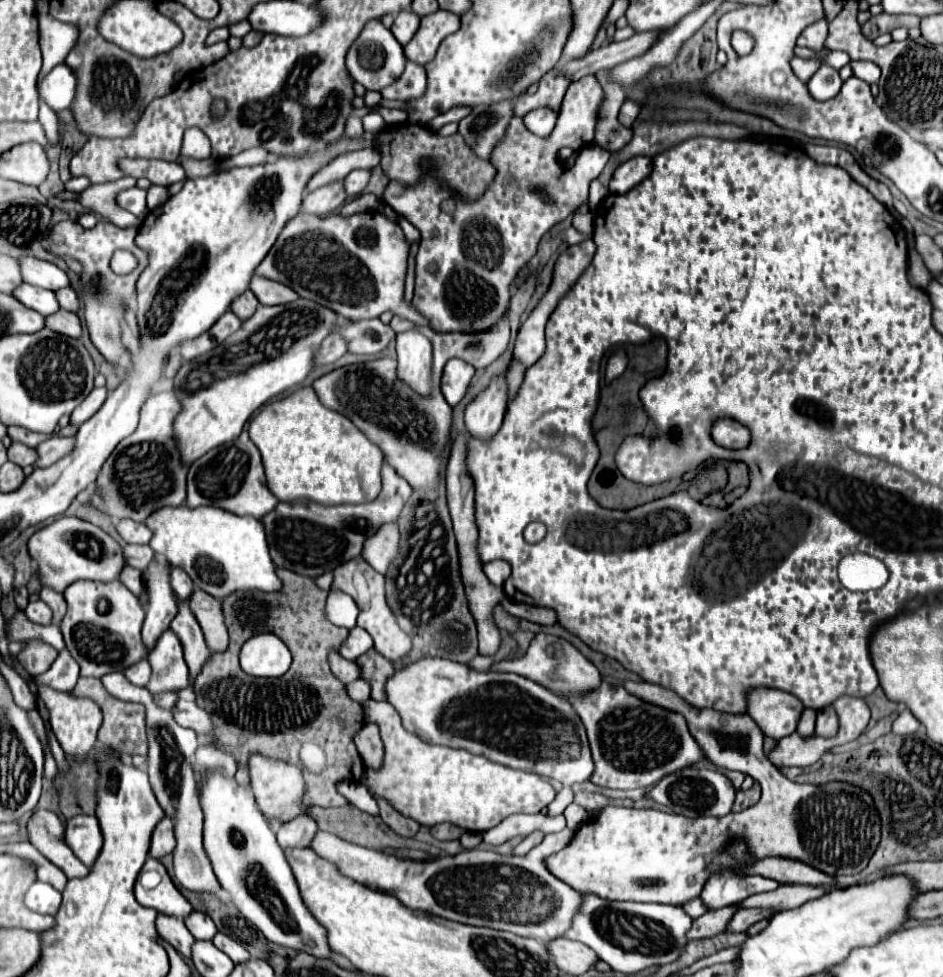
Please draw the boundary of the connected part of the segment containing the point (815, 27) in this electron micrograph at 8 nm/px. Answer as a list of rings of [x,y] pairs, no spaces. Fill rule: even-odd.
[[[817,20],[815,24],[809,24],[797,38],[797,46],[807,46],[813,50],[821,50],[823,42],[827,38],[827,20]]]

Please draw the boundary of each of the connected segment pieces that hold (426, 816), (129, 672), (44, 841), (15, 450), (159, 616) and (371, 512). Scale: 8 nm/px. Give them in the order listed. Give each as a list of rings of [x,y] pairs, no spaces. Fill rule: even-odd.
[[[367,700],[363,708],[365,720],[379,724],[385,744],[383,768],[365,770],[363,784],[371,794],[387,798],[395,810],[419,824],[435,826],[439,822],[451,822],[471,832],[485,832],[511,814],[537,814],[555,798],[553,786],[539,774],[505,768],[467,750],[423,742],[403,728],[397,710],[387,702]]]
[[[147,660],[137,662],[135,666],[131,666],[131,668],[125,670],[125,676],[127,676],[129,682],[133,682],[137,686],[147,686],[147,682],[151,680],[151,666],[149,666]]]
[[[35,812],[29,818],[29,842],[55,866],[59,866],[67,878],[85,878],[89,874],[89,868],[71,852],[71,848],[65,844],[65,828],[59,822],[55,812]]]
[[[13,442],[13,444],[9,446],[9,460],[11,460],[11,462],[15,462],[17,466],[25,468],[25,466],[29,466],[29,464],[35,464],[37,454],[35,454],[35,450],[33,450],[33,448],[27,448],[25,444]]]
[[[155,558],[147,568],[147,616],[143,622],[143,640],[153,648],[153,642],[169,628],[171,620],[179,612],[177,596],[171,588],[171,564],[163,558]]]
[[[383,466],[383,490],[375,502],[357,506],[315,506],[315,502],[295,502],[279,506],[263,518],[267,530],[267,542],[275,566],[287,568],[291,572],[317,578],[325,572],[333,572],[339,564],[361,558],[363,542],[371,538],[383,524],[397,522],[403,506],[409,502],[413,488],[407,480],[399,478],[391,466]]]

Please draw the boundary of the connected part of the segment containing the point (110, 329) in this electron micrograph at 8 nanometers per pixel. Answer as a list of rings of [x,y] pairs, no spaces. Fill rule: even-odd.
[[[65,220],[65,222],[55,224],[47,238],[53,254],[59,254],[59,256],[67,254],[83,264],[83,294],[87,294],[87,298],[83,298],[83,304],[85,304],[85,322],[89,328],[89,336],[91,336],[91,342],[97,346],[97,350],[115,364],[121,364],[125,356],[125,348],[121,342],[123,310],[125,310],[129,296],[135,292],[135,282],[139,274],[147,266],[147,254],[143,254],[135,246],[135,234],[137,234],[137,228],[135,230],[119,228],[107,220],[99,220],[97,226],[91,230],[81,228],[75,220]],[[115,250],[129,250],[139,260],[137,268],[129,272],[127,276],[115,274],[109,266]]]

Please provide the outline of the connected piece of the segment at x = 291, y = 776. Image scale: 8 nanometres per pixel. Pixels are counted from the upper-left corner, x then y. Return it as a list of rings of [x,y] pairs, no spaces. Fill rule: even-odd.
[[[259,752],[249,756],[249,778],[251,778],[251,790],[257,798],[257,806],[263,812],[267,820],[277,820],[279,824],[287,824],[295,820],[297,816],[311,816],[309,808],[303,804],[303,796],[307,792],[307,782],[303,778],[303,772],[299,766],[281,762],[277,758],[267,758]]]

